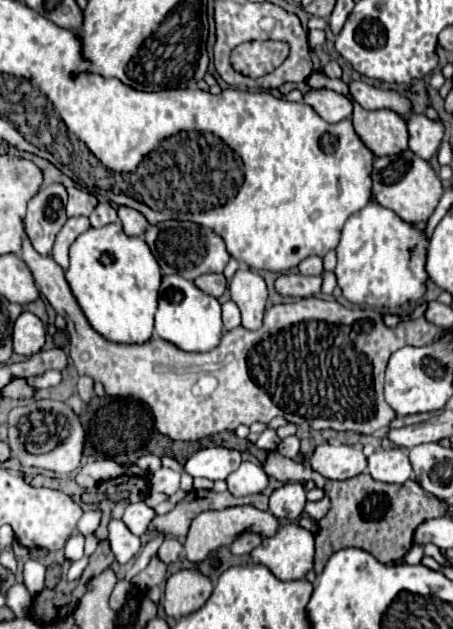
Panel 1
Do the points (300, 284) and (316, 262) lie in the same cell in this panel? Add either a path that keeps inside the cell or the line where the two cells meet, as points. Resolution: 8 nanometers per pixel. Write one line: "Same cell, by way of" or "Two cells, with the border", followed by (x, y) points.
Two cells, with the border (296, 271), (299, 271), (302, 275), (307, 276), (322, 276)

